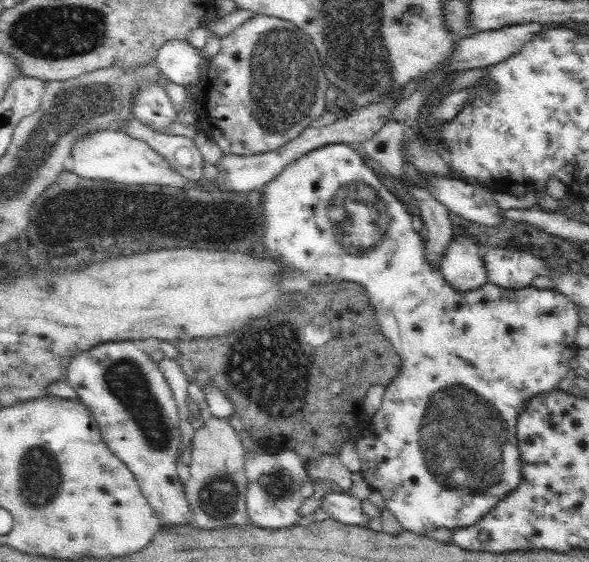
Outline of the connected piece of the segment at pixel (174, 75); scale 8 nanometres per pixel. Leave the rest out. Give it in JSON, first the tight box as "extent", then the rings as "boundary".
{"extent":[154,41,202,85],"boundary":[[[172,41],[161,47],[154,62],[157,74],[167,82],[187,85],[199,81],[199,61],[202,55],[187,41]]]}

